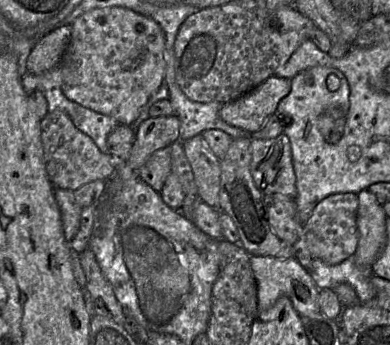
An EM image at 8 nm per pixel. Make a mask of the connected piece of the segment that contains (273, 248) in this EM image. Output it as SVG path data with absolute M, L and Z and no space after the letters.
M235 138L224 158L220 160L220 211L228 214L235 223L240 236L240 245L250 254L278 259L294 258L295 251L287 242L272 231L267 219L263 194L256 187L251 171L251 138Z

